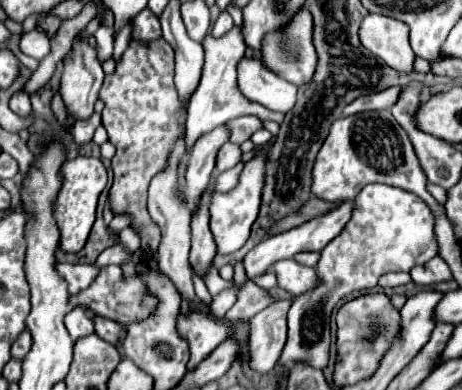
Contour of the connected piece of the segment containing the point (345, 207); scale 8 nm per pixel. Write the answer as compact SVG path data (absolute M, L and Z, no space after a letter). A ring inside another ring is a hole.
M341 202L339 206L335 206L333 210L321 214L321 216L315 216L313 220L297 226L297 228L291 228L287 232L281 232L281 234L275 234L267 240L261 240L253 250L247 252L245 256L245 270L247 270L247 276L249 278L255 278L263 272L267 272L273 262L277 260L283 260L283 258L293 258L297 252L319 252L327 246L327 242L331 242L343 228L345 224L349 222L351 218L351 212L353 212L353 202Z

